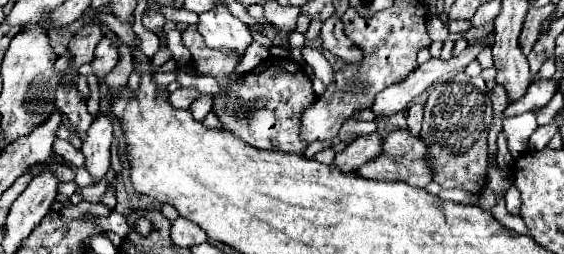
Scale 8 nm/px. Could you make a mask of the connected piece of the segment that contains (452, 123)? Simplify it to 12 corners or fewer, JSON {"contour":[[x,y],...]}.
{"contour":[[481,79],[437,83],[421,137],[441,187],[487,185]]}

